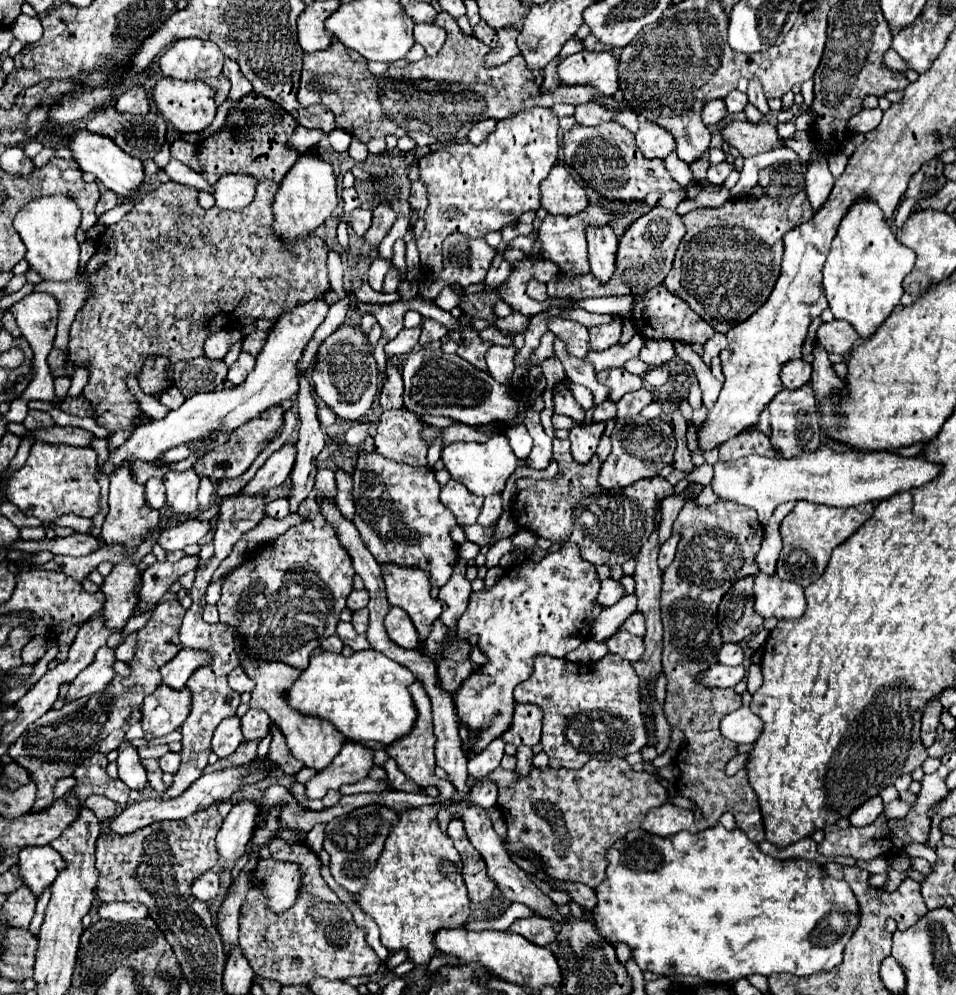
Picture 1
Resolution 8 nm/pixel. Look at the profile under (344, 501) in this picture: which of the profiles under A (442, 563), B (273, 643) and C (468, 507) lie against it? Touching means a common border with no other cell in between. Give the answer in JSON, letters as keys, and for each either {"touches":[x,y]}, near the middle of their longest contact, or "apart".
{"A":{"touches":[352,497]},"B":{"touches":[336,485]},"C":"apart"}

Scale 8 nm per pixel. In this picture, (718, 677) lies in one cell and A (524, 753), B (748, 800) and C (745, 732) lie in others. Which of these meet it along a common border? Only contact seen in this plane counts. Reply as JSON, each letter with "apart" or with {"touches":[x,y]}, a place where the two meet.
{"A":"apart","B":{"touches":[707,684]},"C":"apart"}

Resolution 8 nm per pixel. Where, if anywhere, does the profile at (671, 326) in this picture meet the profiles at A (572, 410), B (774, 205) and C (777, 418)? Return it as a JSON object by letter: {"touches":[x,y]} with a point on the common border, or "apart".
{"A":"apart","B":{"touches":[689,307]},"C":"apart"}

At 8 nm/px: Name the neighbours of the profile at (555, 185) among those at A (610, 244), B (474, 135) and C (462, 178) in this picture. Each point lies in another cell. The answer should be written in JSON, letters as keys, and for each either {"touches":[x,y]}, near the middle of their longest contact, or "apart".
{"A":"apart","B":"apart","C":{"touches":[541,182]}}

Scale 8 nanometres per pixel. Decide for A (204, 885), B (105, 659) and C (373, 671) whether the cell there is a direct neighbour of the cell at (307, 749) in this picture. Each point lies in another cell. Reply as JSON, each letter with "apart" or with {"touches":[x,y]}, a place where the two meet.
{"A":"apart","B":"apart","C":{"touches":[309,714]}}

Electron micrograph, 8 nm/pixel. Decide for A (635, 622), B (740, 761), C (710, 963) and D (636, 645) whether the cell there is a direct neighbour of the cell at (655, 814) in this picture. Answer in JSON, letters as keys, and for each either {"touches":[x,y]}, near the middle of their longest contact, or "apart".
{"A":"apart","B":"apart","C":{"touches":[668,835]},"D":"apart"}

